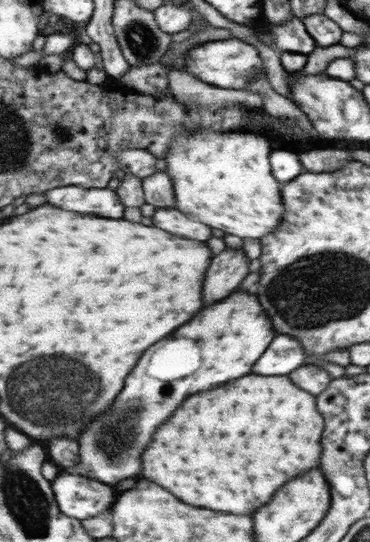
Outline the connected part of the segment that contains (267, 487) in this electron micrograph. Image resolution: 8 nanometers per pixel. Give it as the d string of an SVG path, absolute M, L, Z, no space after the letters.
M248 375L240 381L230 381L224 387L220 385L218 389L196 393L182 403L184 409L176 409L172 421L166 421L156 431L156 441L152 441L148 453L144 453L144 477L164 485L190 505L250 515L264 507L284 483L320 465L320 441L324 437L326 421L316 407L316 399L318 395L314 397L296 387L290 377L262 375Z

